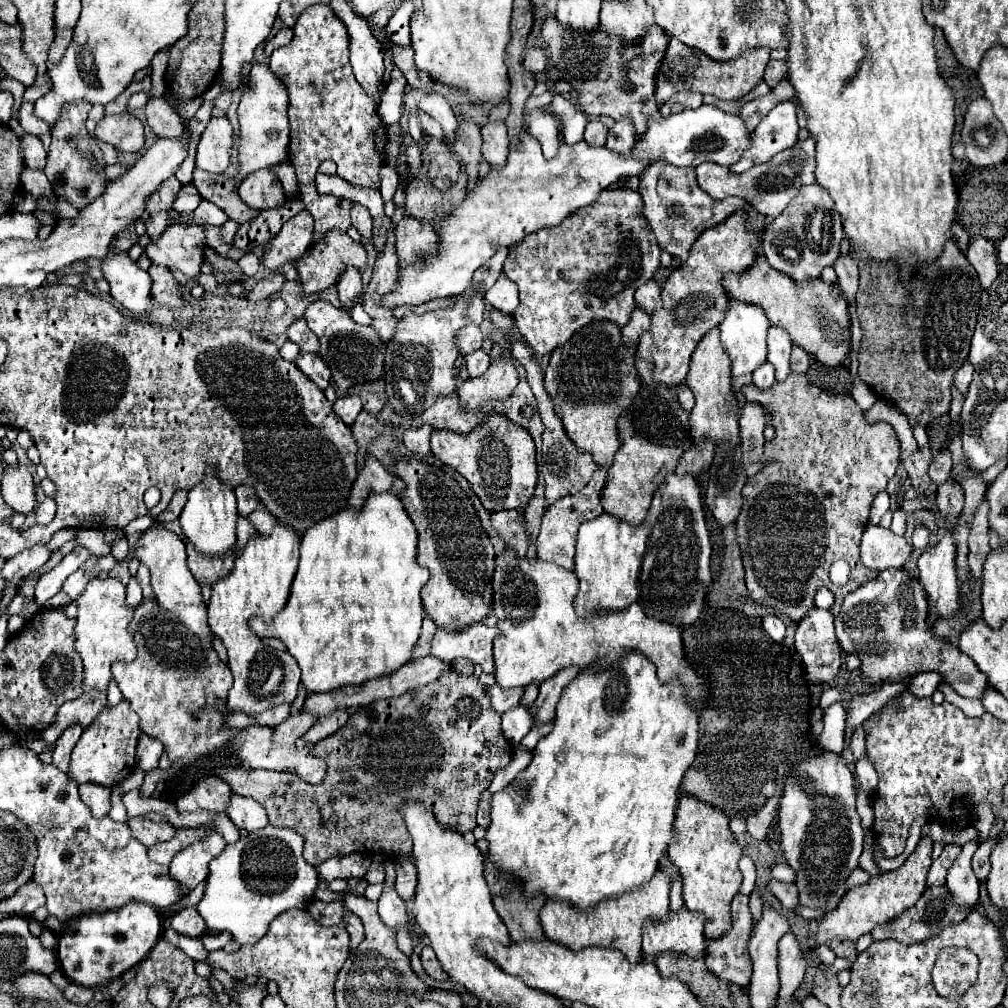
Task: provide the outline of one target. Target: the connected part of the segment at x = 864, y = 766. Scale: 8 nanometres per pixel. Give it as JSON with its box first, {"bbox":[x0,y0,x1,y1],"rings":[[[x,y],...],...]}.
{"bbox":[855,756,877,796],"rings":[[[867,756],[857,762],[855,774],[857,774],[857,780],[859,780],[861,788],[871,796],[875,792],[875,786],[877,786],[877,772],[875,772],[873,764],[869,764],[869,758]]]}

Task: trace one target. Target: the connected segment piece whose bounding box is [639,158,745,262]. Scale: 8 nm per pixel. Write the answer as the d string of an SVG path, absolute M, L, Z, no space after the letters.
M663 158L649 164L639 174L639 194L645 202L645 218L649 226L653 228L657 236L657 244L661 250L667 250L673 258L685 262L687 252L691 250L693 242L703 234L703 230L721 224L745 202L739 198L725 198L725 200L713 200L695 184L695 168L679 168L673 164L667 164Z

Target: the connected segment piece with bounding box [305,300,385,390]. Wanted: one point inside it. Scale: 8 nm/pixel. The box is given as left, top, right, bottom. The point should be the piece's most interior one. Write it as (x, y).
(353, 352)

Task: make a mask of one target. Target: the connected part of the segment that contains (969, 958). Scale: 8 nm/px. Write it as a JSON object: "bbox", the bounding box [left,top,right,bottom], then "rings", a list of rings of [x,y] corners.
{"bbox":[933,948,978,998],"rings":[[[945,948],[933,966],[933,984],[945,998],[961,998],[978,975],[978,957],[965,948]]]}

